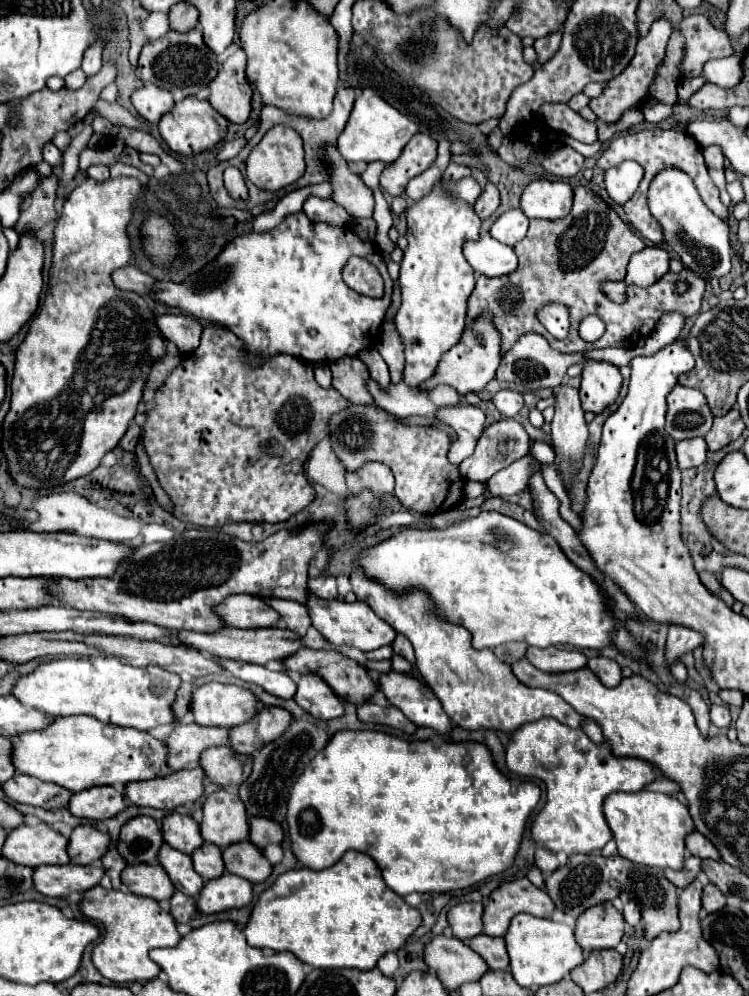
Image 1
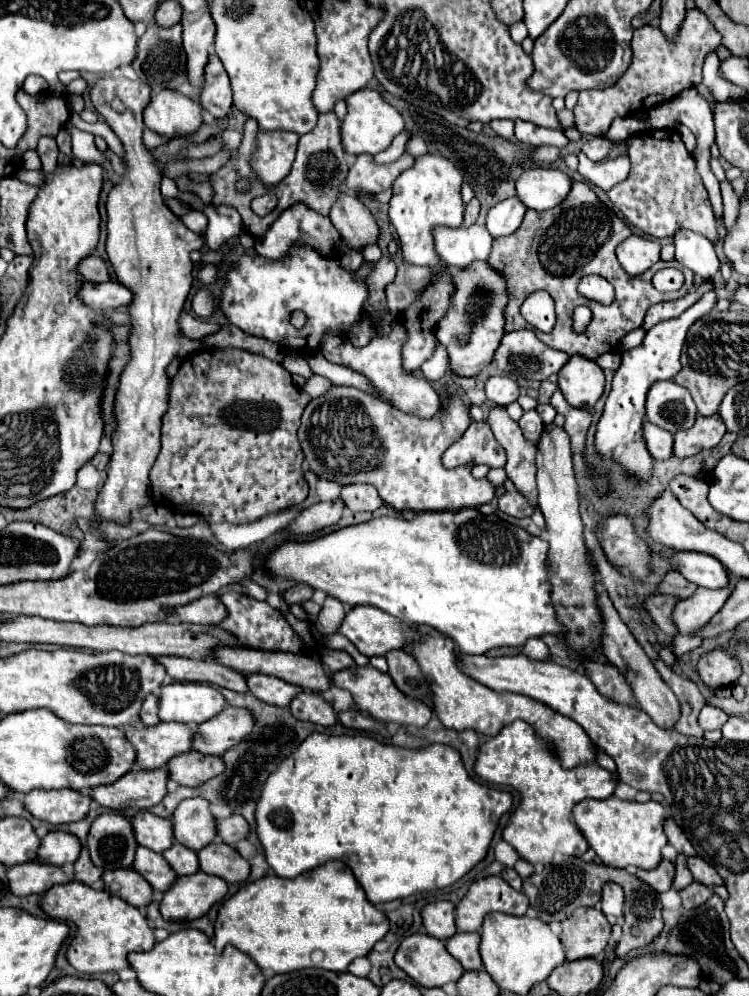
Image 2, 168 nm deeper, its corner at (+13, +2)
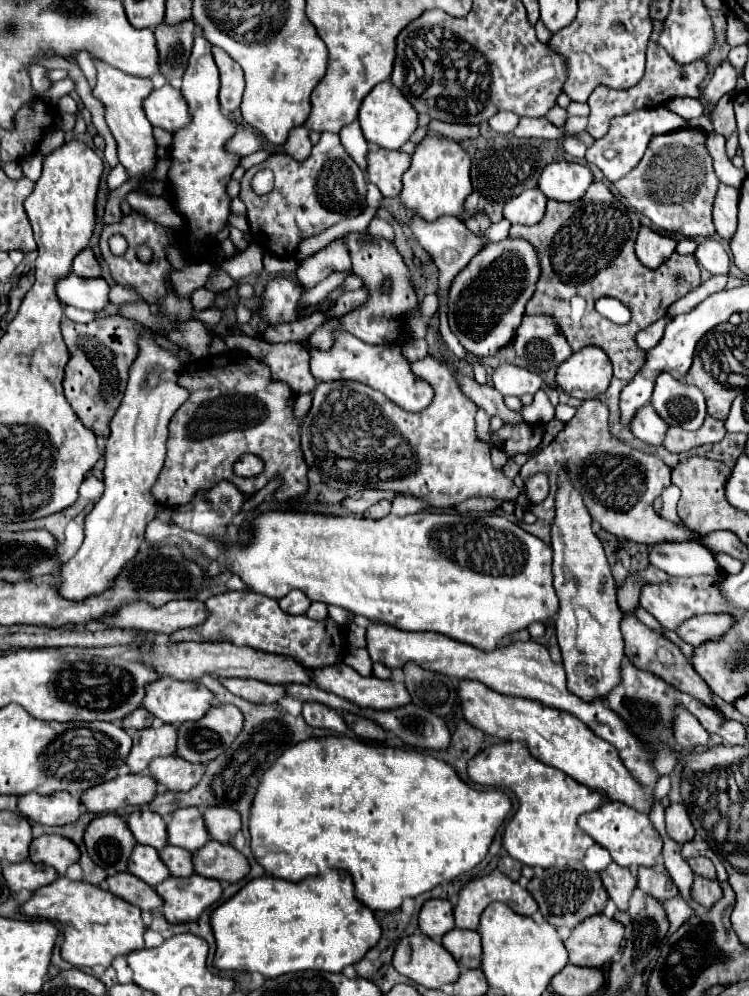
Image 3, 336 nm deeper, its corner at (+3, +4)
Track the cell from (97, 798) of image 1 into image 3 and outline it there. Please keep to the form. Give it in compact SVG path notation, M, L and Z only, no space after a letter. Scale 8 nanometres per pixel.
M29 792L19 798L19 812L45 826L63 826L77 822L85 812L85 806L69 792L53 792L47 796Z

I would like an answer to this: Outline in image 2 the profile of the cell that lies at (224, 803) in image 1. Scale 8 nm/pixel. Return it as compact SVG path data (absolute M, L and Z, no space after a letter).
M187 798L173 812L173 836L185 848L199 852L199 848L213 842L217 828L209 812L209 802L203 798Z

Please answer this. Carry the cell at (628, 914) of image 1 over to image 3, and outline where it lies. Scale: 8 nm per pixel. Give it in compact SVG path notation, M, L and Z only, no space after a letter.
M611 862L601 872L601 878L603 878L603 884L605 884L607 892L609 892L609 898L617 904L617 908L621 912L627 912L629 910L629 900L633 896L635 886L637 886L633 876L629 874L629 868L621 868L615 862Z

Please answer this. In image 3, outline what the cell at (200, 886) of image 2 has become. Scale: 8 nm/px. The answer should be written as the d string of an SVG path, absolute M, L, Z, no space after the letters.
M193 874L187 878L167 878L157 888L159 896L165 900L163 914L173 924L195 922L205 908L213 906L223 896L223 886L219 880Z

